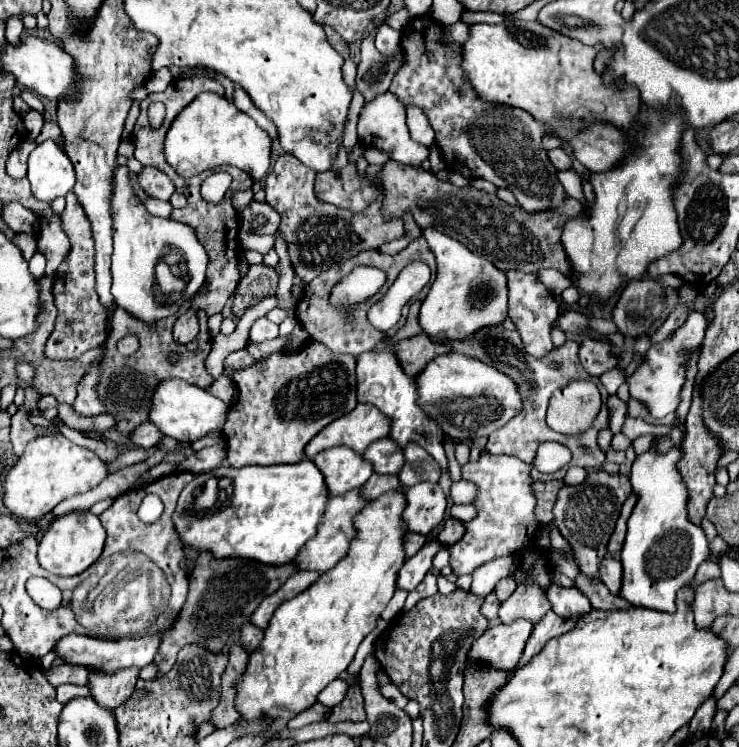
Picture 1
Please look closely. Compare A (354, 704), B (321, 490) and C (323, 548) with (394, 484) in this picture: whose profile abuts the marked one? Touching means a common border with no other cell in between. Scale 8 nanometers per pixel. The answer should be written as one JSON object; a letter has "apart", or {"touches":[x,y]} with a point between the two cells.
{"A":"apart","B":"apart","C":{"touches":[363,496]}}

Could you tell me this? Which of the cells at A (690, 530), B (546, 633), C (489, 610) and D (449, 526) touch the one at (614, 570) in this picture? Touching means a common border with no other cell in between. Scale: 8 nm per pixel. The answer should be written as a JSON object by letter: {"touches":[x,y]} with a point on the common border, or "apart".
{"A":{"touches":[622,574]},"B":"apart","C":"apart","D":"apart"}

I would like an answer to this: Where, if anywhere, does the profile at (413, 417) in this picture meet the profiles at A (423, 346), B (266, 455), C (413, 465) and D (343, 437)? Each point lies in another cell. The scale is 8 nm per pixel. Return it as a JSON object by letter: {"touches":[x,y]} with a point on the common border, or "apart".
{"A":{"touches":[401,365]},"B":{"touches":[356,379]},"C":{"touches":[427,452]},"D":{"touches":[381,412]}}

